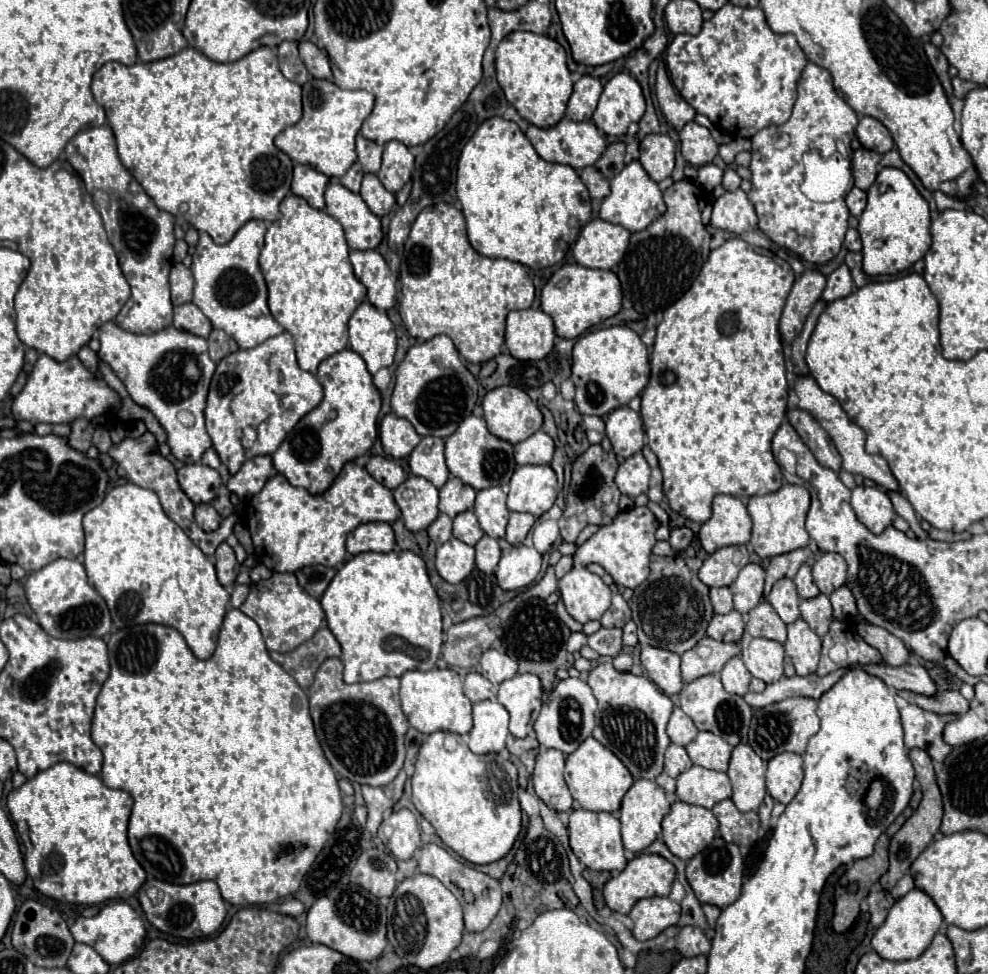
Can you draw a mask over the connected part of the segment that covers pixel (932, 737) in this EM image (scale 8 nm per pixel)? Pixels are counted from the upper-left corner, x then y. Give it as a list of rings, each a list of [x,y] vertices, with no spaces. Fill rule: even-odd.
[[[908,704],[900,710],[904,726],[904,744],[908,748],[922,748],[930,754],[932,760],[942,762],[950,754],[952,746],[944,740],[944,726],[952,720],[958,720],[960,714],[936,714]]]

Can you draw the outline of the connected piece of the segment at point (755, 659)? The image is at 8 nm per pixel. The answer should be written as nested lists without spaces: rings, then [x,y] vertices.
[[[752,638],[742,650],[742,660],[754,678],[770,684],[782,678],[784,646],[768,638]]]

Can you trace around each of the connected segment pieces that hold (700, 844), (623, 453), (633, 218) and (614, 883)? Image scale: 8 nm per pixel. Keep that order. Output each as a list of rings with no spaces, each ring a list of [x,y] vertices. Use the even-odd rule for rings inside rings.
[[[674,802],[672,810],[662,822],[664,844],[674,856],[682,860],[690,860],[702,852],[702,848],[714,840],[716,832],[716,816],[708,808],[692,806],[686,802]]]
[[[628,406],[616,408],[606,420],[606,436],[620,460],[640,452],[644,446],[644,424],[640,414]]]
[[[638,160],[630,162],[618,176],[612,178],[610,182],[610,196],[604,198],[600,206],[600,218],[608,220],[612,224],[620,224],[630,232],[640,232],[648,228],[658,216],[666,212],[666,204],[662,200],[662,190],[654,180],[650,180],[648,172],[642,168]]]
[[[640,854],[632,862],[628,862],[628,866],[620,874],[616,874],[614,878],[610,878],[606,882],[604,900],[614,912],[628,914],[632,910],[632,906],[642,898],[668,896],[672,890],[674,878],[676,878],[676,868],[666,858],[662,858],[658,854]]]

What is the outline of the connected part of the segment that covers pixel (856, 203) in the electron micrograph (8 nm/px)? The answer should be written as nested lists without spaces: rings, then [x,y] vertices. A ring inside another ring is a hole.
[[[854,186],[854,188],[848,192],[848,196],[846,196],[846,206],[848,206],[850,214],[860,216],[860,214],[864,212],[864,208],[866,208],[866,192]]]

